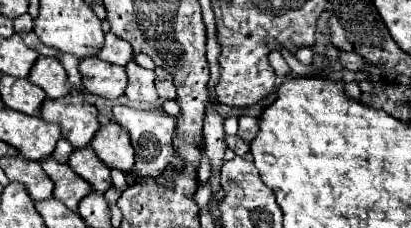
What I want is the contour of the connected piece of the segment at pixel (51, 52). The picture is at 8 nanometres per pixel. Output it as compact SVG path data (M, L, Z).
M31 30L31 32L21 32L21 38L23 38L23 42L25 42L29 48L33 48L35 52L39 52L39 54L43 54L43 56L57 56L57 54L59 54L55 48L47 48L33 30Z

